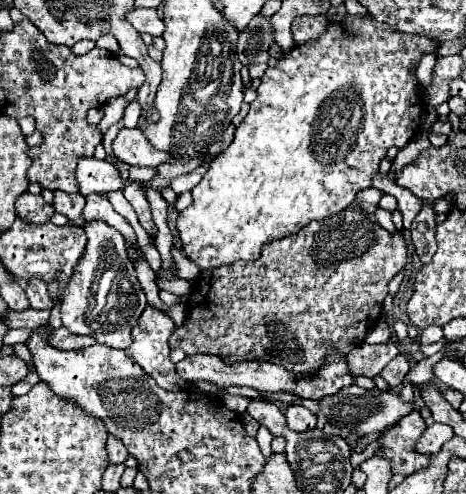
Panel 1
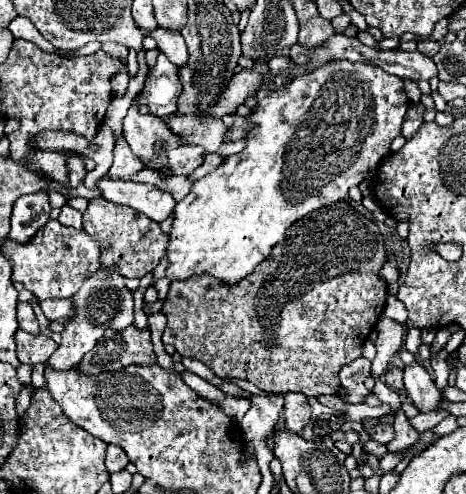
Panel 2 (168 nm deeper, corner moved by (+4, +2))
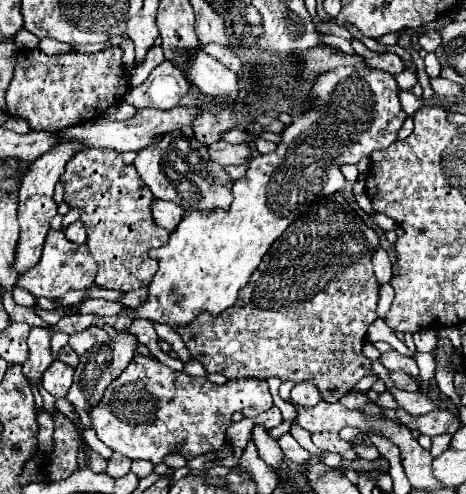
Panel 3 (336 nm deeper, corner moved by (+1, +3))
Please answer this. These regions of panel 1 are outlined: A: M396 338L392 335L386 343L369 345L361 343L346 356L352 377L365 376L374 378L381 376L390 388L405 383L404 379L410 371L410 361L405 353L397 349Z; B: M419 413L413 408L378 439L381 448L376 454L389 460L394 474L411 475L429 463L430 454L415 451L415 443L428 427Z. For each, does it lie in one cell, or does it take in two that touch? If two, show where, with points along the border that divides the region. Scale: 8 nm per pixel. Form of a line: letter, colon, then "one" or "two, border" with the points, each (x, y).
A: two, border (401, 353), (380, 372), (380, 375)
B: one

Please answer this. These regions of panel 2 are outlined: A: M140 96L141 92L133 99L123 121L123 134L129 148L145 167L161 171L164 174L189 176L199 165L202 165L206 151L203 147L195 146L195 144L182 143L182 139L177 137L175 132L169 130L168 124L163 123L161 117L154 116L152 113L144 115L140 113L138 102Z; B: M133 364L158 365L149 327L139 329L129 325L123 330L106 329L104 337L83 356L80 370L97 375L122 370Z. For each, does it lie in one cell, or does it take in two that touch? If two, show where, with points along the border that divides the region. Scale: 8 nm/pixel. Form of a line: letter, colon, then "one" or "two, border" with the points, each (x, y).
A: two, border (181, 142), (179, 146), (173, 147), (167, 153), (167, 170), (169, 172)
B: one

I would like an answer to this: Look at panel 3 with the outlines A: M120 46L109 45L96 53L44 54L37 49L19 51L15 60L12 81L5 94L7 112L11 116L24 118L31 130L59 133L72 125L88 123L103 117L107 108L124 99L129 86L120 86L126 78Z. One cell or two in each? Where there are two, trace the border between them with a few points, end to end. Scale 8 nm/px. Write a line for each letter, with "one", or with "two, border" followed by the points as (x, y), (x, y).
A: one

